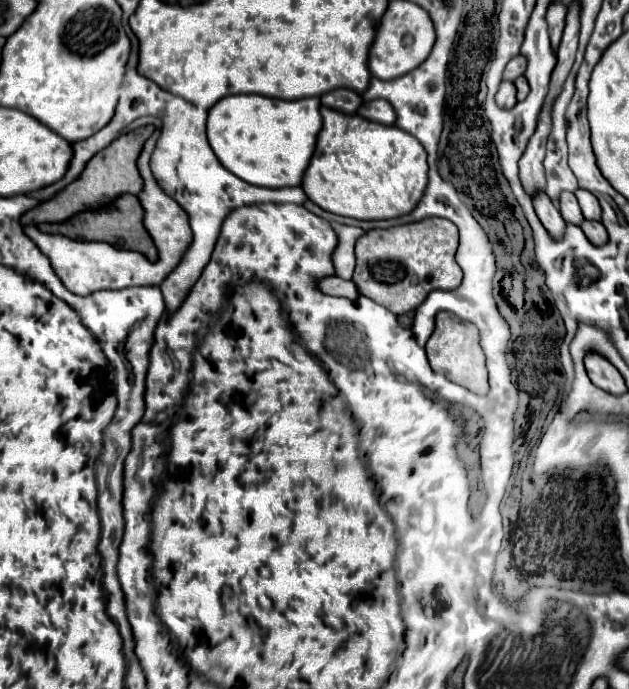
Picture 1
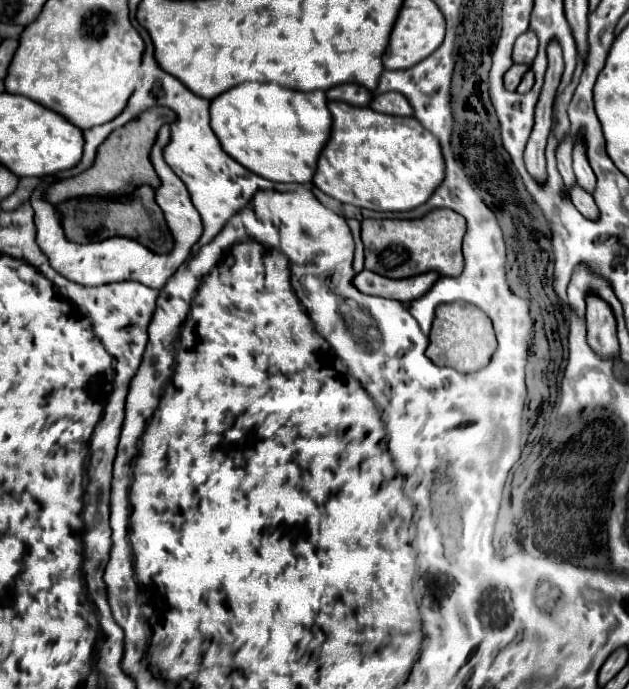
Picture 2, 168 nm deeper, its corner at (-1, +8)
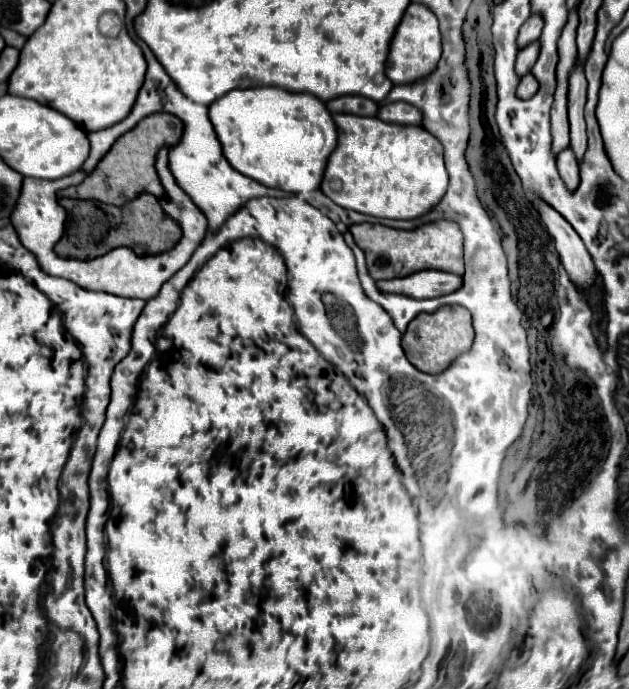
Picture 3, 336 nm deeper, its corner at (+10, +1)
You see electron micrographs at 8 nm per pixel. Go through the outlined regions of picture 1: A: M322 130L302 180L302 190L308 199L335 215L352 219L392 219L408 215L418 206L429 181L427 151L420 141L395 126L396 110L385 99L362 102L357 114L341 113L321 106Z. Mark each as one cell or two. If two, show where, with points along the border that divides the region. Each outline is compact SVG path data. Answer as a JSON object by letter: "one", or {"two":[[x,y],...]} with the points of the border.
{"A":{"two":[[357,114],[381,124],[394,124]]}}

